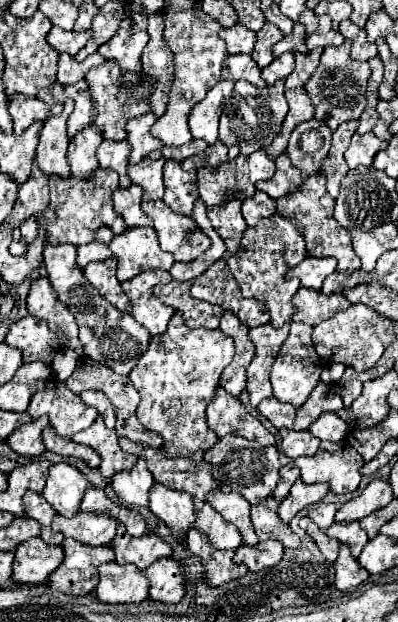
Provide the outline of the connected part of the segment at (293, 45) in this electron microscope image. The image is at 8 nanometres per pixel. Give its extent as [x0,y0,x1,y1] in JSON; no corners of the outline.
[273,22,308,57]

